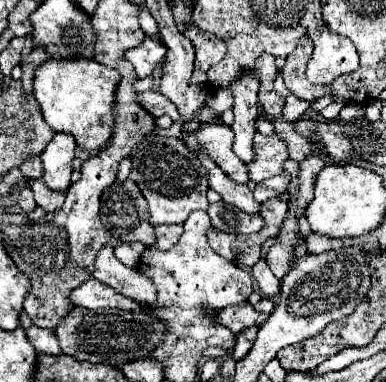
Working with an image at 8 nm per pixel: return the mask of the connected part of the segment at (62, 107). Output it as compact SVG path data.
M48 58L34 78L34 96L42 108L44 120L56 132L66 132L76 138L78 148L88 154L102 152L114 130L114 98L120 84L120 74L96 60L56 60Z

